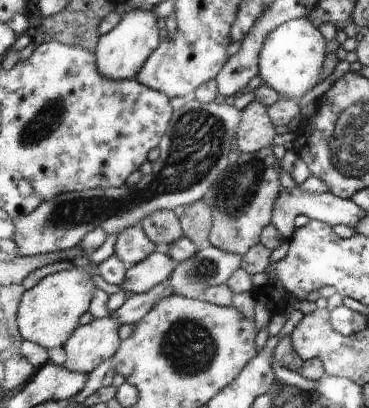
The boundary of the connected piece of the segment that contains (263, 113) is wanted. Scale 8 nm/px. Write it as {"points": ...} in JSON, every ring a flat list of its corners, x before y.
{"points":[[253,99,241,111,241,125,237,127,237,133,235,133,237,151,247,155,259,149,267,149,275,137,275,129,271,123,273,121,269,117,269,109,263,103]]}

